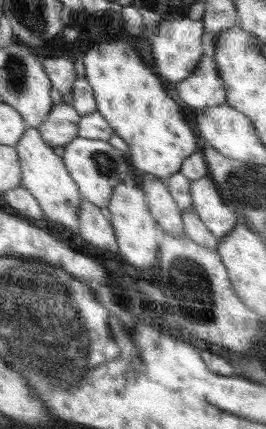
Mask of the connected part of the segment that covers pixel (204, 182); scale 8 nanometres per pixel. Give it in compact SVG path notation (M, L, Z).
M209 175L191 180L189 192L193 200L192 209L215 237L226 237L239 223L237 211L222 200L218 187Z

